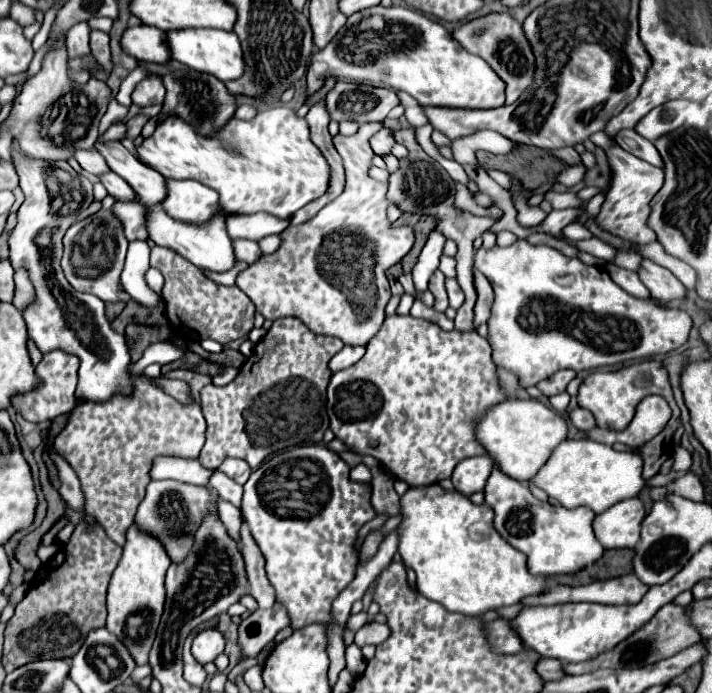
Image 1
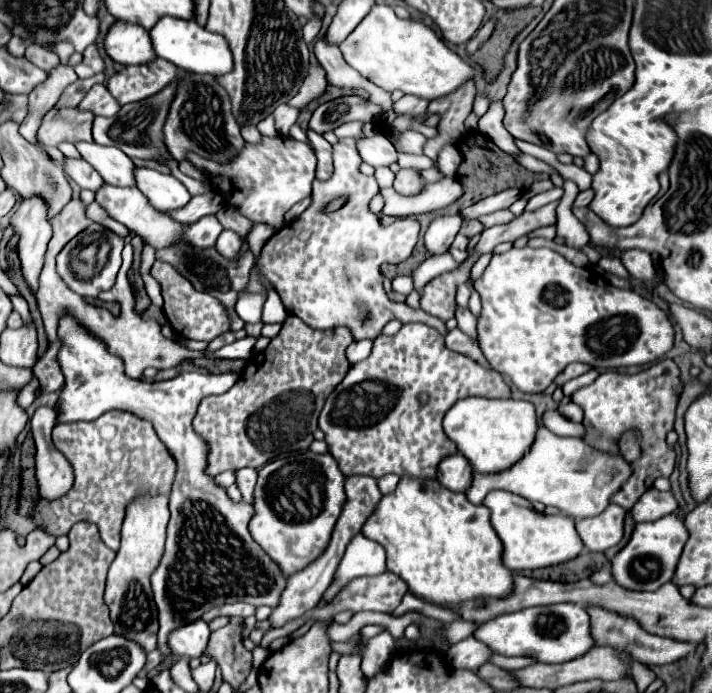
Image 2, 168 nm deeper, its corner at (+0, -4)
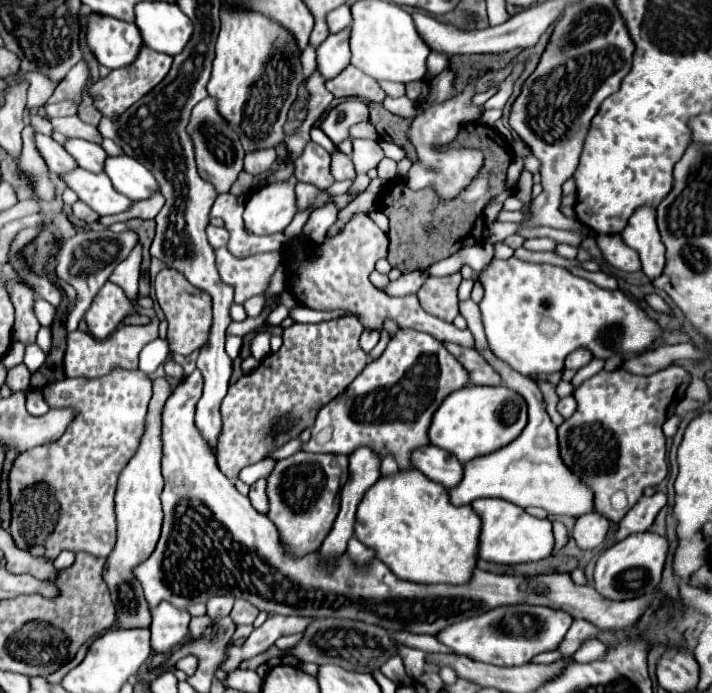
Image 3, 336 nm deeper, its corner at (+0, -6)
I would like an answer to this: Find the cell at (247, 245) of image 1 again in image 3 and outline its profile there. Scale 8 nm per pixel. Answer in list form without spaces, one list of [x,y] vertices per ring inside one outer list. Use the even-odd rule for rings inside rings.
[[[207,226],[207,238],[209,238],[209,244],[211,244],[211,246],[217,250],[217,248],[227,246],[229,232],[227,232],[227,228],[215,228],[215,226]]]

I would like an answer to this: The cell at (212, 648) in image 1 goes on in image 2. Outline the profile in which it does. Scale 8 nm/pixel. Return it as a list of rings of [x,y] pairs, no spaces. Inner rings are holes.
[[[197,618],[193,622],[187,622],[179,628],[175,628],[167,636],[167,646],[171,654],[177,656],[187,656],[187,658],[201,658],[203,650],[207,648],[207,638],[209,638],[209,626],[205,620]]]

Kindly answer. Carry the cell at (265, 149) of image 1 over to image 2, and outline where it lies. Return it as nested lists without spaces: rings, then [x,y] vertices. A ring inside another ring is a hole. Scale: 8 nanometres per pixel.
[[[263,136],[261,144],[245,144],[239,158],[235,158],[235,162],[229,162],[227,166],[219,166],[217,162],[207,162],[197,154],[187,154],[187,158],[195,166],[207,170],[211,182],[219,188],[221,196],[229,204],[239,206],[243,216],[247,216],[251,222],[271,224],[273,230],[283,228],[283,214],[295,202],[299,202],[305,196],[311,196],[311,182],[315,180],[315,166],[317,166],[317,158],[309,148],[309,144],[303,144],[287,136],[279,138]]]

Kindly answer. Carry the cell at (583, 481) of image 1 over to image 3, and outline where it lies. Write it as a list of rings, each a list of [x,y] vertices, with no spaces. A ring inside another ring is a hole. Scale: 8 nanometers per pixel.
[[[479,348],[475,350],[495,368],[495,372],[499,372],[503,386],[519,392],[525,398],[529,406],[529,424],[525,426],[521,436],[515,438],[505,448],[493,452],[491,456],[481,456],[465,464],[465,474],[461,484],[449,492],[451,502],[455,506],[463,506],[479,498],[503,498],[521,508],[529,508],[529,506],[545,508],[549,514],[555,516],[579,518],[587,512],[593,512],[595,494],[591,492],[591,488],[587,488],[587,484],[583,484],[583,480],[579,480],[579,476],[575,476],[575,472],[571,472],[571,468],[567,468],[567,464],[563,464],[563,458],[559,456],[557,428],[549,420],[549,414],[545,410],[547,404],[539,386],[531,378],[515,372],[493,352],[479,350]]]

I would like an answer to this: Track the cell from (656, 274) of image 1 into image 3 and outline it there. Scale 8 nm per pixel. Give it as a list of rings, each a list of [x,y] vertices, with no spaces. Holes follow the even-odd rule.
[[[603,234],[603,236],[599,236],[597,242],[599,242],[599,248],[601,248],[605,260],[611,266],[615,266],[615,268],[619,268],[623,272],[637,272],[637,270],[641,270],[639,254],[633,248],[629,248],[621,240],[619,234],[613,234],[613,236],[605,236]]]

